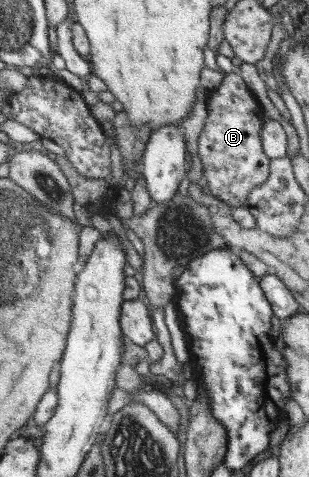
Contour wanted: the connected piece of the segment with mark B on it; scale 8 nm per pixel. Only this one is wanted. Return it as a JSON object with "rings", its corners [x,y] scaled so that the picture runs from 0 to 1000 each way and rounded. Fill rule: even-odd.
{"rings":[[[770,151],[731,155],[712,182],[670,197],[667,229],[673,243],[641,289],[641,325],[654,338],[654,354],[680,409],[725,421],[744,438],[803,436],[803,413],[816,409],[828,390],[867,379],[877,361],[877,333],[848,308],[848,262],[858,260],[854,233]]]}

